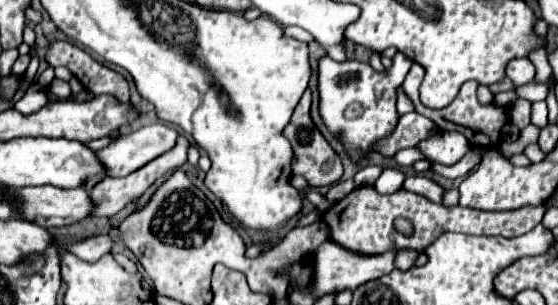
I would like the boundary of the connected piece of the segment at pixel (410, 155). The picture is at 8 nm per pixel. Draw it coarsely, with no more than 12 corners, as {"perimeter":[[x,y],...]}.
{"perimeter":[[417,148],[397,152],[399,166],[411,166],[425,158]]}

